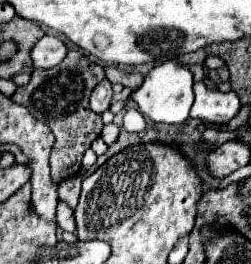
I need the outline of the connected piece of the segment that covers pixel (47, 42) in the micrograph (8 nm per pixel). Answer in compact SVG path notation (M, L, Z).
M46 34L30 50L32 66L34 68L52 68L52 66L58 66L64 60L66 52L68 50L66 50L66 46L64 46L64 42L60 38Z

